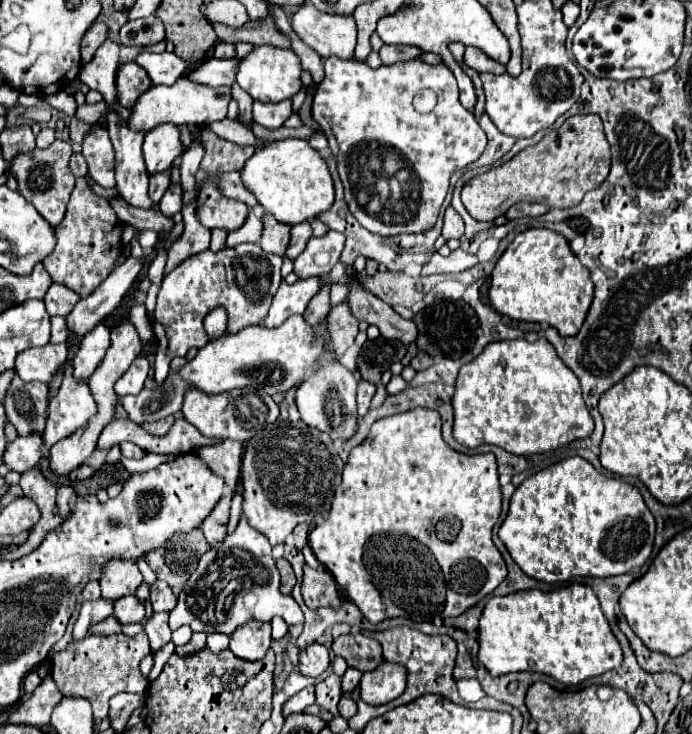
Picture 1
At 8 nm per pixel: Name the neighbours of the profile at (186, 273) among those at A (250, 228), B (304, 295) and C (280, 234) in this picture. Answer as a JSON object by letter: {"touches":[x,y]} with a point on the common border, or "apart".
{"A":{"touches":[241,243]},"B":{"touches":[270,302]},"C":{"touches":[269,252]}}

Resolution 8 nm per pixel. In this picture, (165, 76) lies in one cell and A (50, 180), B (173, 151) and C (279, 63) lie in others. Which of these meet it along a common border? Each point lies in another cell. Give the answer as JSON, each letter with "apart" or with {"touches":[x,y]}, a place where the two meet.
{"A":"apart","B":"apart","C":"apart"}

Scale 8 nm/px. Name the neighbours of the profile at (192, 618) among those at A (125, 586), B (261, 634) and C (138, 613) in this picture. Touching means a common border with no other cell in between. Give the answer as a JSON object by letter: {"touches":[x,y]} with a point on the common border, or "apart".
{"A":"apart","B":{"touches":[248,623]},"C":"apart"}

